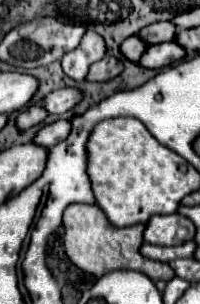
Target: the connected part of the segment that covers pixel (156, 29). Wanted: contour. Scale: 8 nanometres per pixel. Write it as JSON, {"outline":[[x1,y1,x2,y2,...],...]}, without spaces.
{"outline":[[162,21,162,23,152,23,148,27,144,27,138,35,146,41,146,43,164,43,164,41,174,41,178,27,172,21]]}

